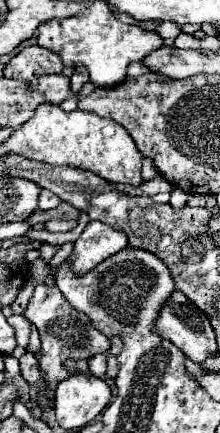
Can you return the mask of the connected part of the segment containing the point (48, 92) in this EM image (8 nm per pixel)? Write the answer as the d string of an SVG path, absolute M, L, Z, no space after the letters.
M59 73L59 75L51 75L51 77L43 77L39 81L33 81L31 87L35 91L41 91L51 103L59 105L61 101L73 97L73 91L71 91L69 83L71 83L71 79L65 77L63 73Z

